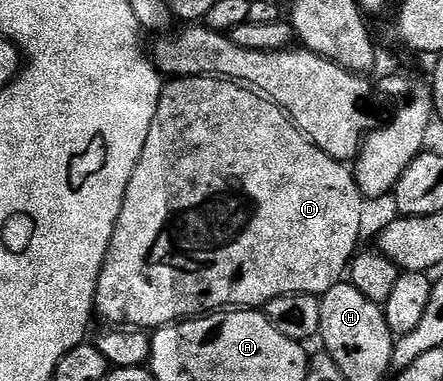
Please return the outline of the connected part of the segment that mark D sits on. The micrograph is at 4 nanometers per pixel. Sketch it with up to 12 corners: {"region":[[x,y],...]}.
{"region":[[227,79],[163,86],[94,293],[157,329],[328,293],[354,172]]}

